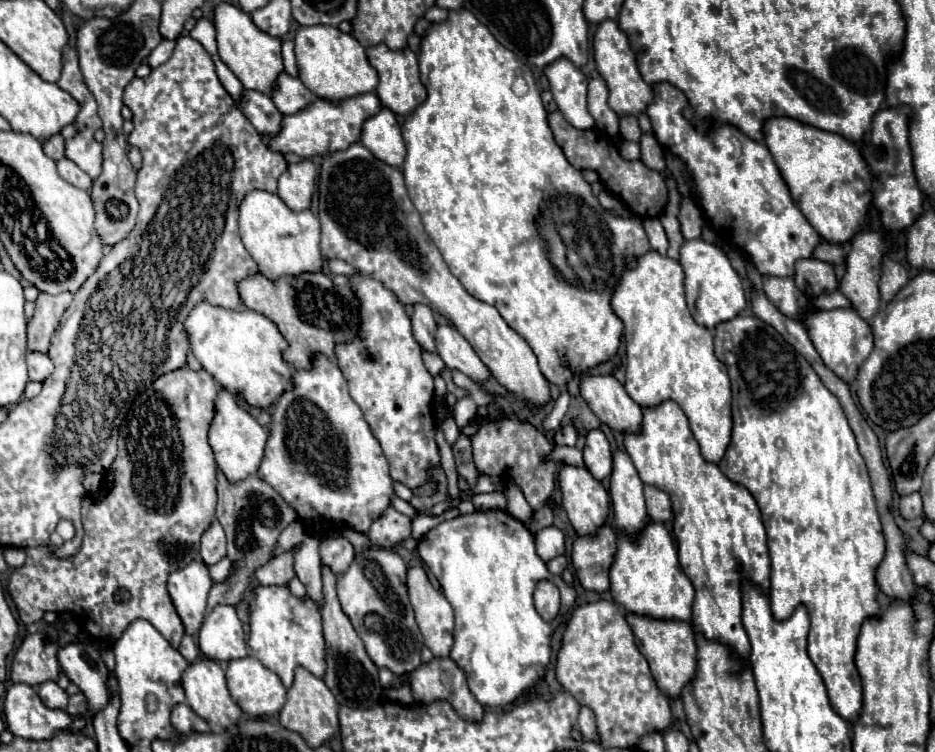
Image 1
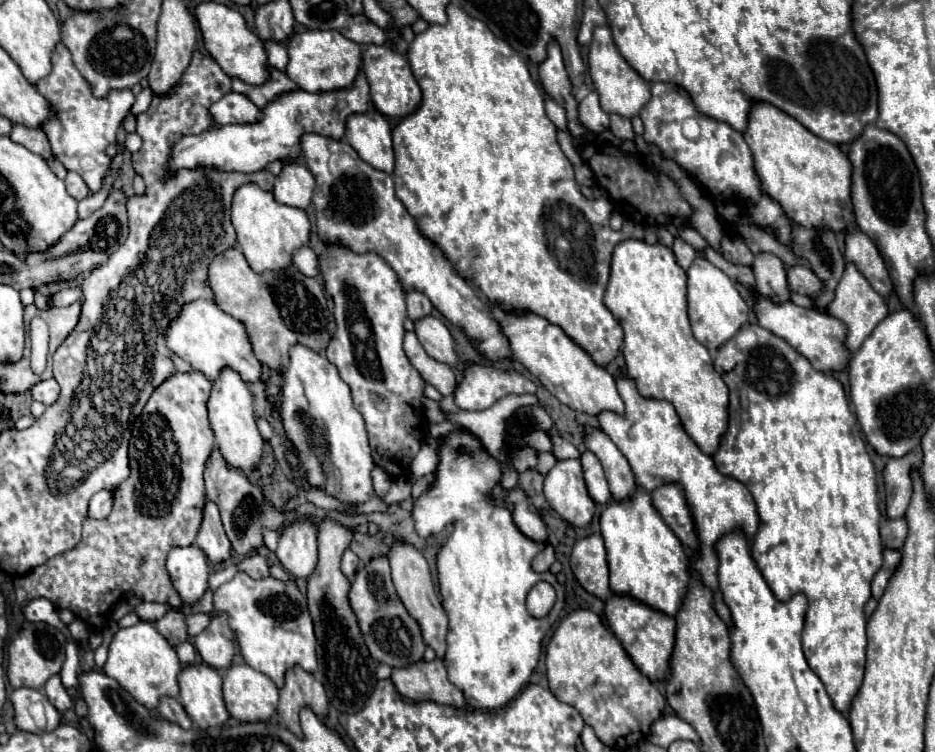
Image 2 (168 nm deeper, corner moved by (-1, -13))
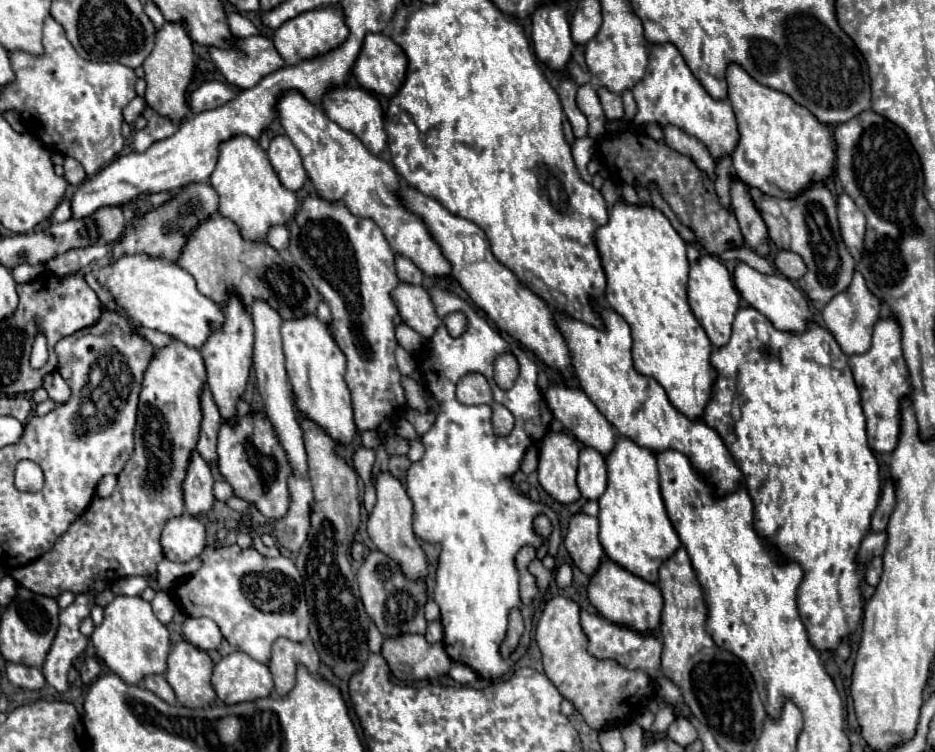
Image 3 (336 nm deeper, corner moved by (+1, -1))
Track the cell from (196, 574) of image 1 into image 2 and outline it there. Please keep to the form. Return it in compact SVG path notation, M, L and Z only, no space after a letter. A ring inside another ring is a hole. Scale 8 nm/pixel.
M195 543L187 547L173 547L167 555L167 571L177 593L187 605L197 603L209 587L207 555Z

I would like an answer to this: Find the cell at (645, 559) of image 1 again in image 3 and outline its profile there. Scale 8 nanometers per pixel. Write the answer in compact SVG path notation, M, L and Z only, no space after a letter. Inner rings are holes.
M621 437L605 463L609 479L607 491L599 497L597 515L603 551L613 563L621 565L633 575L649 583L657 583L657 567L661 567L661 559L665 559L665 555L673 555L673 551L681 547L681 541L663 505L655 453Z

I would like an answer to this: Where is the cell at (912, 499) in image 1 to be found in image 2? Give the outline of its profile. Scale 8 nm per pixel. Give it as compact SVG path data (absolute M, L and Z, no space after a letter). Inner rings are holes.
M883 519L881 521L881 539L883 547L887 549L901 549L907 537L907 523L905 519Z

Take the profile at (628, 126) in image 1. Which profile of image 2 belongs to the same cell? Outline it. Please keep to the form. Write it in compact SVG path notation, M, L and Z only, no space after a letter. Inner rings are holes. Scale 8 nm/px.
M611 115L611 125L609 129L613 131L613 135L621 137L621 139L633 139L635 133L633 133L633 127L631 127L631 121L627 117L621 117L621 115Z

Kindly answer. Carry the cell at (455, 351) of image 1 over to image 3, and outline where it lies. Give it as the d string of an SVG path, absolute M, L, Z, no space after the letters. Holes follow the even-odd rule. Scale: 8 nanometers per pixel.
M399 283L399 287L391 295L405 325L421 333L425 339L429 339L429 335L437 331L441 319L437 319L437 313L433 311L433 301L423 287Z

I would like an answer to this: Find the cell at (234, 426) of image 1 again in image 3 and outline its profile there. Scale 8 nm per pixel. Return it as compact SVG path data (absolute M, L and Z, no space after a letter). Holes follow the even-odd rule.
M229 297L225 313L225 327L219 333L213 333L207 343L199 349L205 367L207 367L207 385L213 393L213 401L217 403L217 409L221 411L223 419L239 419L237 401L245 393L247 381L249 381L249 369L251 369L251 351L253 351L253 321L251 313L243 307L239 297Z

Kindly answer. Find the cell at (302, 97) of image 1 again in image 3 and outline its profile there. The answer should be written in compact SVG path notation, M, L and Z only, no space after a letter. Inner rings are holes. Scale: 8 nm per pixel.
M247 37L247 39L237 39L237 43L231 47L231 49L217 49L217 47L211 47L209 49L209 53L211 53L211 59L215 61L215 65L217 65L217 61L219 61L219 71L223 73L223 77L225 77L225 81L231 85L231 87L237 87L237 89L249 89L249 87L255 87L265 75L269 75L269 71L277 71L277 67L283 67L285 65L285 61L281 59L281 55L277 53L277 49L273 47L273 41L271 39L267 39L267 37Z

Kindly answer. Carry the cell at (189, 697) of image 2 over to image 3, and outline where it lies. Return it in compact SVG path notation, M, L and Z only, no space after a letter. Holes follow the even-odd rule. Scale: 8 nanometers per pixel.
M179 641L171 649L167 665L165 677L181 705L209 707L217 699L211 685L213 661L205 651L187 641Z

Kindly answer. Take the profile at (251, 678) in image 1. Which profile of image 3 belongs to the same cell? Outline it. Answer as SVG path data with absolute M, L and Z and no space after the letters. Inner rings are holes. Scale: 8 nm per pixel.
M235 651L223 657L213 669L211 683L217 697L229 705L265 699L273 691L273 677L269 667L251 659L243 651Z

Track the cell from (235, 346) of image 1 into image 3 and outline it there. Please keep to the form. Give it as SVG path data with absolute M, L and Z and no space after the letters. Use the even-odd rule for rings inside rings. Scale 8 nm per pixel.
M127 255L113 265L99 267L97 279L109 289L117 305L123 307L137 325L175 337L187 347L203 347L205 339L209 339L209 335L217 331L221 323L225 323L221 307L197 291L195 279L185 269L165 259L153 259L149 255Z

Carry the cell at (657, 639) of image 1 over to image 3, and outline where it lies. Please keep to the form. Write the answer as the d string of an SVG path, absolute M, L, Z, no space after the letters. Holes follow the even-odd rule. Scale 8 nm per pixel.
M603 559L591 583L587 587L587 597L591 605L611 623L625 623L625 627L633 627L633 631L641 631L641 635L651 635L651 631L659 629L661 623L661 591L657 585L625 571L609 559Z

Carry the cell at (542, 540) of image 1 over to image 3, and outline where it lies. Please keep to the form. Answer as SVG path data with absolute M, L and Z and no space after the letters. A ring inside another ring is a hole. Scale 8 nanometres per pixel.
M531 545L521 547L521 551L517 553L517 569L519 569L519 573L521 573L521 571L527 571L527 563L529 563L531 559L535 559L535 555L537 555L535 547L531 547Z

